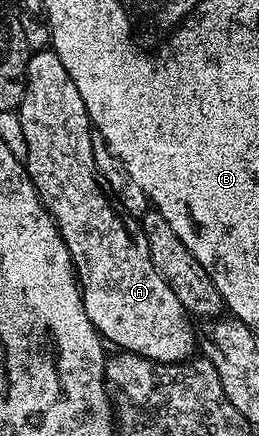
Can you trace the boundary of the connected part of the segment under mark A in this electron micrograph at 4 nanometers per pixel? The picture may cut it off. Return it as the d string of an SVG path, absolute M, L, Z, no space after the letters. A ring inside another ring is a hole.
M45 48L39 53L37 50L30 54L26 68L26 93L16 112L20 127L24 127L24 143L28 143L24 158L26 170L36 187L38 198L42 200L42 206L58 224L58 234L68 247L78 278L78 288L82 291L84 311L88 311L88 319L92 319L103 338L109 344L111 341L118 345L114 347L119 350L144 355L160 363L189 361L196 353L196 329L192 318L180 299L176 299L172 287L164 283L160 271L152 267L152 259L148 255L148 239L144 239L141 224L123 212L113 193L98 176L92 151L90 116L84 107L84 99L80 99L80 91L76 91L72 75L64 71L60 55L56 55L53 48Z

